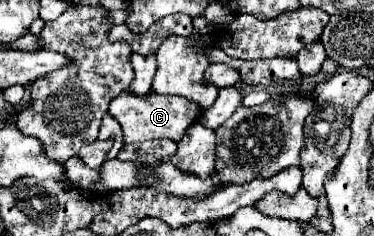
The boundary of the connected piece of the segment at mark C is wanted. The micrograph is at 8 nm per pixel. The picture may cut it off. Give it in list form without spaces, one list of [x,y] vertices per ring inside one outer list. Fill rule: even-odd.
[[[124,91],[122,95],[114,97],[108,111],[122,125],[126,145],[134,145],[134,143],[140,143],[146,139],[172,139],[178,143],[184,137],[186,129],[192,123],[198,123],[198,119],[202,117],[200,105],[196,105],[194,101],[188,101],[186,97],[158,95],[158,93],[148,93],[148,95],[140,97],[130,91]]]

